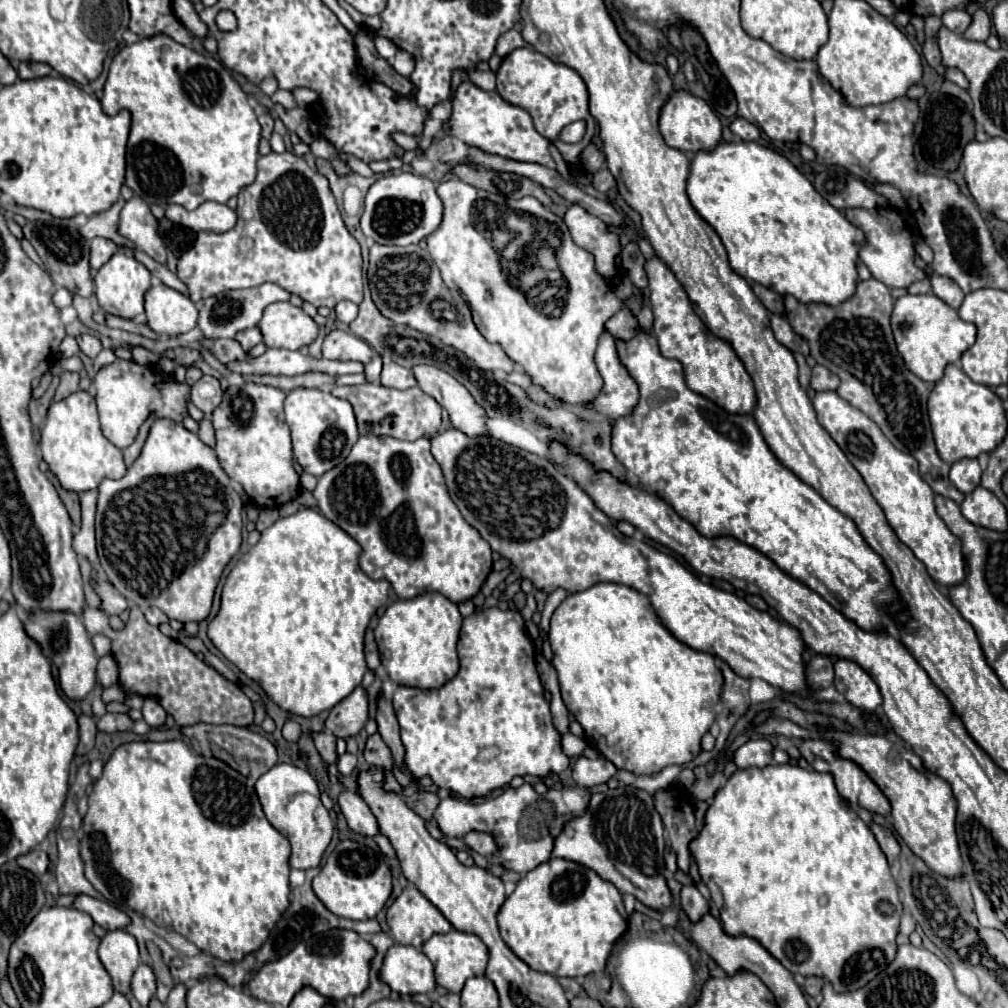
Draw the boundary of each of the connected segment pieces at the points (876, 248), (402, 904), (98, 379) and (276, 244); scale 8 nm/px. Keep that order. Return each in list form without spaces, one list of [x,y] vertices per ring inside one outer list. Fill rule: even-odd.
[[[859,207],[845,209],[845,217],[853,225],[861,227],[865,231],[865,235],[867,235],[867,243],[861,247],[859,259],[867,265],[871,275],[877,281],[885,283],[887,287],[905,287],[907,289],[911,283],[921,281],[927,275],[913,261],[915,247],[913,247],[913,237],[909,233],[909,229],[903,223],[889,223],[889,219],[885,219],[881,213],[883,211],[877,211],[877,209],[875,211],[867,211],[867,209],[859,209]]]
[[[409,885],[387,909],[387,925],[395,943],[421,947],[435,933],[449,933],[451,923],[427,901],[417,887]]]
[[[117,359],[115,363],[103,367],[95,375],[93,383],[97,387],[95,399],[99,407],[101,431],[119,449],[125,449],[135,441],[141,423],[147,419],[153,407],[165,407],[165,417],[173,421],[181,421],[181,417],[187,411],[185,403],[189,399],[189,385],[177,383],[173,377],[159,373],[153,365],[143,367],[133,361]]]
[[[289,151],[259,157],[257,169],[257,179],[237,195],[237,225],[219,235],[201,231],[195,245],[181,255],[177,275],[189,287],[191,299],[199,301],[217,295],[219,291],[245,289],[269,281],[293,295],[299,295],[303,301],[309,301],[315,307],[325,305],[335,309],[335,305],[345,299],[359,305],[363,297],[361,249],[341,219],[327,179],[313,171],[303,157]]]

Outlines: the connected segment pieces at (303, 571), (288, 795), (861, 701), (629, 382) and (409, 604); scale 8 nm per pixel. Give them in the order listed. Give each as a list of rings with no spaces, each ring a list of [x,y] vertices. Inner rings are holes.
[[[303,507],[295,515],[281,517],[267,527],[259,543],[233,565],[223,585],[221,609],[207,629],[209,639],[289,713],[313,717],[333,709],[363,681],[367,671],[363,635],[371,617],[387,603],[391,585],[385,579],[373,581],[367,577],[359,567],[359,555],[361,545],[353,537],[319,511]]]
[[[277,763],[265,775],[261,775],[255,783],[255,791],[263,805],[263,811],[269,823],[283,833],[291,843],[291,859],[289,865],[293,869],[309,869],[321,863],[321,857],[331,843],[333,837],[333,821],[329,811],[323,807],[319,799],[319,787],[307,769],[299,769],[295,765]]]
[[[839,659],[835,663],[835,689],[857,709],[875,711],[881,705],[877,683],[853,661]]]
[[[603,333],[599,339],[595,363],[605,381],[599,397],[593,401],[595,411],[614,424],[619,417],[629,415],[637,407],[639,401],[637,383],[633,381],[633,377],[629,377],[625,365],[621,365],[621,359],[617,357],[615,339],[609,333]]]
[[[423,593],[413,599],[399,599],[387,607],[375,629],[381,663],[397,685],[417,689],[439,689],[457,675],[457,637],[461,633],[461,613],[453,601],[441,593]]]

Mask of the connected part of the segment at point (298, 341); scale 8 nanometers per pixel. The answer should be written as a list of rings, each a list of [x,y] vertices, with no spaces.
[[[289,301],[269,305],[259,321],[259,329],[267,347],[281,349],[301,349],[311,345],[319,331],[317,323],[303,313],[301,307],[293,307]]]

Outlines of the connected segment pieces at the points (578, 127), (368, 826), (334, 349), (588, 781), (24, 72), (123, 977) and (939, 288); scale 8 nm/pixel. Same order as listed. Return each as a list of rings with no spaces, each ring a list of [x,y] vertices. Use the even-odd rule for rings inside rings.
[[[577,121],[577,123],[571,123],[567,127],[567,143],[577,143],[585,133],[585,123],[583,121]]]
[[[341,793],[339,795],[339,805],[341,813],[347,819],[347,825],[361,835],[375,837],[379,835],[379,825],[367,803],[357,795],[357,793]]]
[[[335,329],[323,341],[323,357],[325,359],[339,359],[339,361],[355,359],[361,363],[369,363],[373,357],[373,351],[359,337],[353,337],[351,333]]]
[[[579,757],[573,765],[573,779],[581,787],[595,787],[599,783],[607,783],[615,775],[615,771],[615,765],[605,757]]]
[[[21,63],[17,73],[21,79],[39,79],[39,77],[47,77],[51,75],[51,67],[45,63]]]
[[[125,929],[107,931],[99,945],[99,959],[105,965],[107,973],[111,975],[113,987],[127,995],[131,985],[131,975],[141,963],[135,937]]]
[[[931,275],[929,279],[931,279],[931,289],[933,289],[933,293],[935,293],[939,299],[943,299],[947,305],[951,305],[953,309],[959,309],[961,301],[963,301],[963,297],[965,297],[965,293],[961,291],[961,287],[959,287],[953,279],[949,279],[949,277]]]

